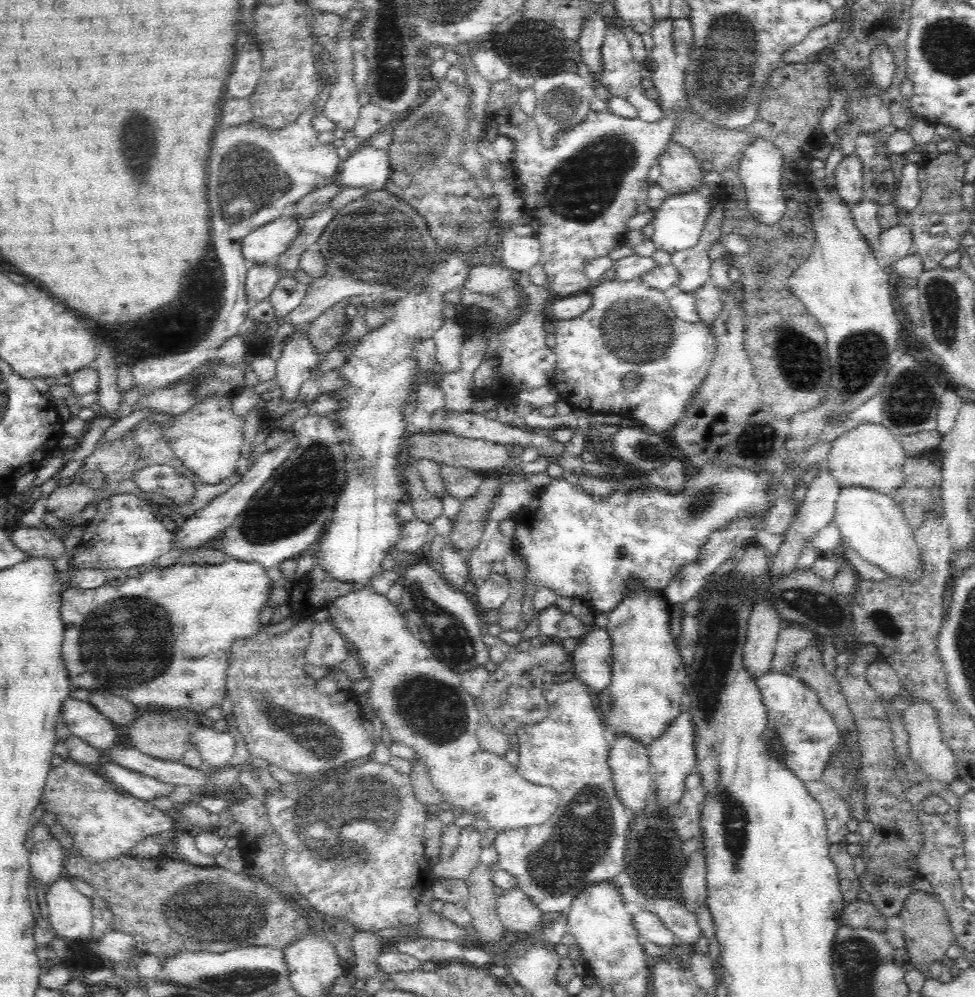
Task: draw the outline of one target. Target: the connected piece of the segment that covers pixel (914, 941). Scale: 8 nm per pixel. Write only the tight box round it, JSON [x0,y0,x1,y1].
[899,891,955,974]

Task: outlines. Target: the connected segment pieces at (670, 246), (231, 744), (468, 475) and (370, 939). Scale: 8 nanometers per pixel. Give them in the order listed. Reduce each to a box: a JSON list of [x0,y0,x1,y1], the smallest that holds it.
[[650,185,711,254],[191,727,236,770],[440,465,483,501],[351,931,382,980]]

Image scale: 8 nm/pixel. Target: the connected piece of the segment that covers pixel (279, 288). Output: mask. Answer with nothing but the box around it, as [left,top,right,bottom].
[269,275,309,317]

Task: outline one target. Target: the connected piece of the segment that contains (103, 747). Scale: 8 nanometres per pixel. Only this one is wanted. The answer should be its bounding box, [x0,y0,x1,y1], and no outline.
[61,696,119,752]

